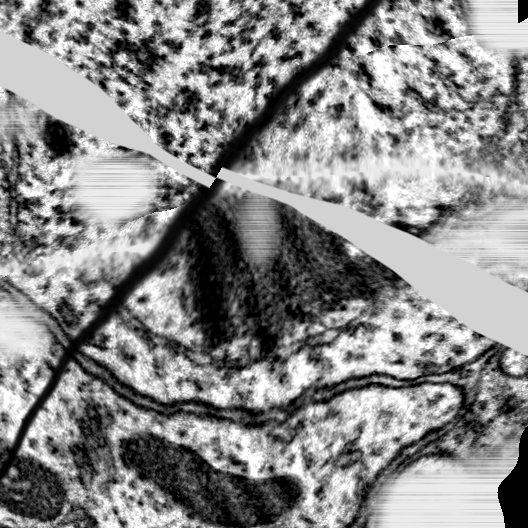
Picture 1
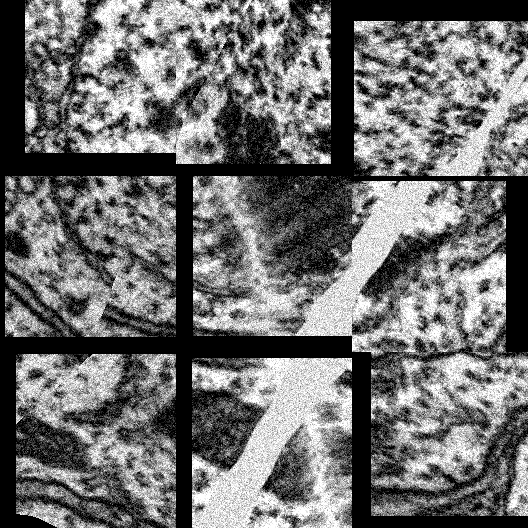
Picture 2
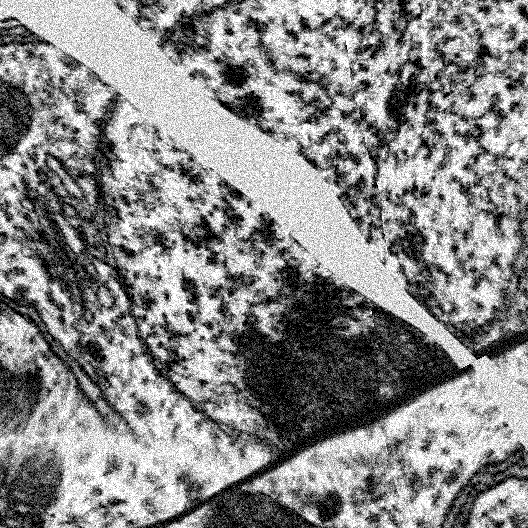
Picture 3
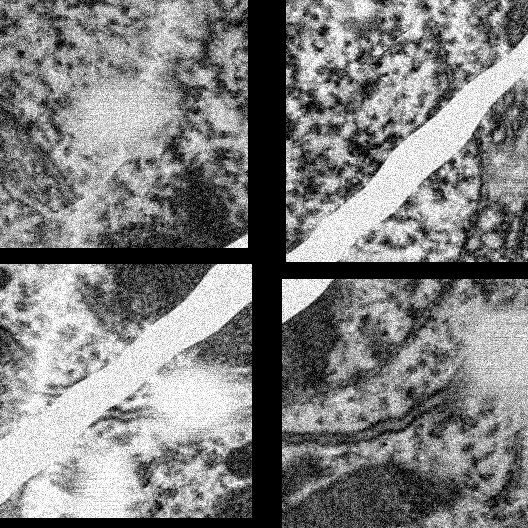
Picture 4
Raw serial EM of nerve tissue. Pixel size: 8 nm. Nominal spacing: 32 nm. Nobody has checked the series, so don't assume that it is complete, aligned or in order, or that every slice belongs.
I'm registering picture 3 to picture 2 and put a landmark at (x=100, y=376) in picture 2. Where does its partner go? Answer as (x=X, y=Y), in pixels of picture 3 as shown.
(x=164, y=498)

